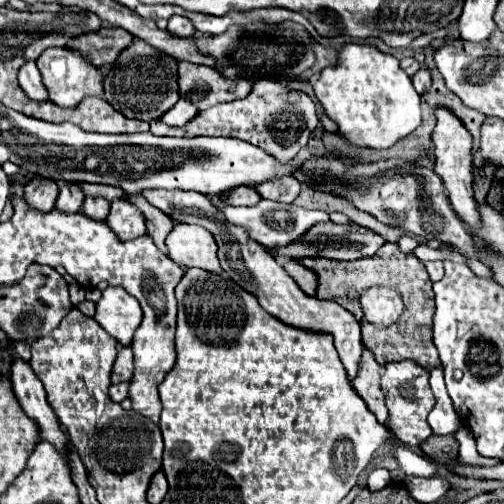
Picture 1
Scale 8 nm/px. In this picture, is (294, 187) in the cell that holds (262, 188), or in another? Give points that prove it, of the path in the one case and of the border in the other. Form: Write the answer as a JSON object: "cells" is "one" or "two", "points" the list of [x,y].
{"cells":"one","points":[[278,187]]}

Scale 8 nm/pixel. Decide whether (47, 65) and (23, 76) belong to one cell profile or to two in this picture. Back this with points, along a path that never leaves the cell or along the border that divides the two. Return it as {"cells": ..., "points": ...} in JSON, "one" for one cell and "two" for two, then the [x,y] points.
{"cells":"two","points":[[35,61],[36,67],[40,72],[42,81],[44,82],[44,85],[46,86],[46,89],[49,93],[48,101]]}

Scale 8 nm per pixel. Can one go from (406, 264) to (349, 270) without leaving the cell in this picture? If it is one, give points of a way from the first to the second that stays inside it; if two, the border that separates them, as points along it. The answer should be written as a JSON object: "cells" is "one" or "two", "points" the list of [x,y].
{"cells":"one","points":[[377,263]]}

